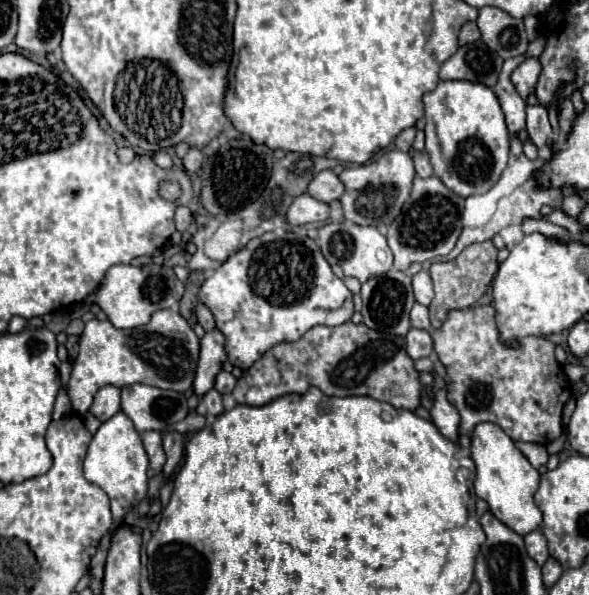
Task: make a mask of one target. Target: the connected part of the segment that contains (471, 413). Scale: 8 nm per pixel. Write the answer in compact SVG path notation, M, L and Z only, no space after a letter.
M492 306L452 310L448 314L448 320L438 330L432 330L432 338L434 350L450 376L448 400L460 414L462 434L472 434L474 428L482 422L498 424L512 440L534 444L550 444L562 434L562 408L570 398L570 382L566 380L562 366L556 362L554 344L548 338L526 336L520 340L518 348L506 348L498 340Z

